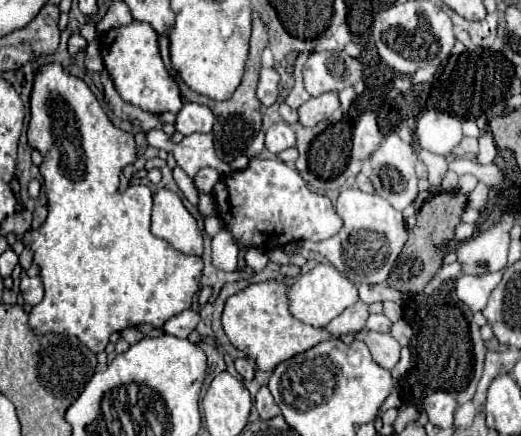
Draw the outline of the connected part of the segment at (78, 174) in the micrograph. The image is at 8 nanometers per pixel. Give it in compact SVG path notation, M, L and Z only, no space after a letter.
M59 63L41 67L35 77L27 137L31 147L51 147L39 167L47 189L49 215L39 229L29 229L23 235L23 243L33 251L33 263L39 267L39 277L45 287L43 301L29 313L29 325L35 335L75 335L93 353L101 353L113 331L123 331L145 321L161 327L169 317L189 309L199 291L203 259L183 255L167 241L151 235L153 195L149 187L135 185L119 193L121 169L137 159L133 133L117 129L91 89L81 79L69 75Z

